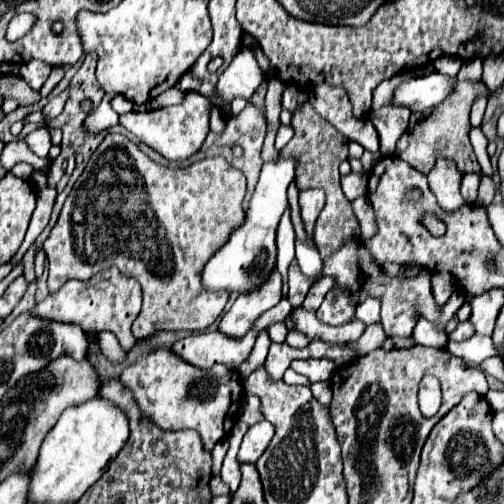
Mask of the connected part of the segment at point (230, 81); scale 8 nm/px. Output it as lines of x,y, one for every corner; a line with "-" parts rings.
242,49
236,59
224,69
218,79
218,93
222,99
232,101
236,97
250,99
250,95
262,83
262,69
250,49

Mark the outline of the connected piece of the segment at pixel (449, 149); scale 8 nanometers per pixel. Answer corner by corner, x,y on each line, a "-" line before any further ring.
458,81
454,91
448,95
448,99
444,103
440,103
438,107
434,107
432,111
424,111
424,113
414,113
410,117
410,125
408,125
408,131
400,137
398,141
398,147
396,147
396,155
400,159
404,159
406,163
410,163
414,169
422,171
424,175
432,169
434,161
438,157
446,157
446,159
454,159
460,173
476,173
480,177
480,191
478,191
478,201
476,203
484,203
484,205
490,205
492,199
494,199
494,193
496,193
496,184
494,181
482,174
480,164
474,154
472,144
469,139
470,121
468,121
468,115
470,115
470,107
472,107
472,101
478,97
478,95
486,95
486,87
484,83
472,83
472,81

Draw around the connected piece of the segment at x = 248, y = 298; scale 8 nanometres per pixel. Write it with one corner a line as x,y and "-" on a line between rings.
278,269
270,273
270,277
262,283
262,287
248,291
246,295
238,295
230,311
220,321
220,331
230,337
246,335
252,323
268,309
278,305
282,299
282,277

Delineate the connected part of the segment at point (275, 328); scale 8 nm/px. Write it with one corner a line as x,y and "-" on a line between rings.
274,323
274,325
270,325
268,327
268,335
270,335
270,341
272,343
282,343
284,339
286,339
286,327
284,327
284,323

